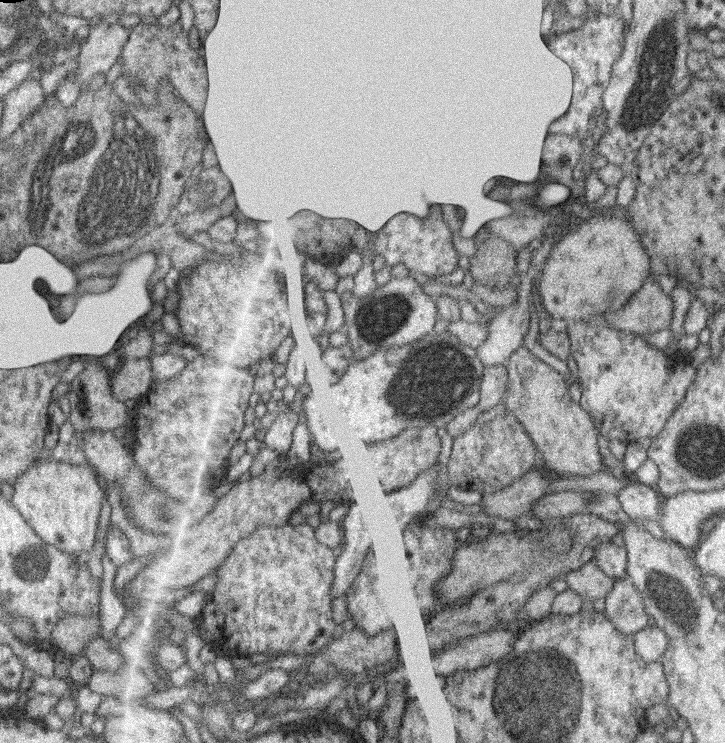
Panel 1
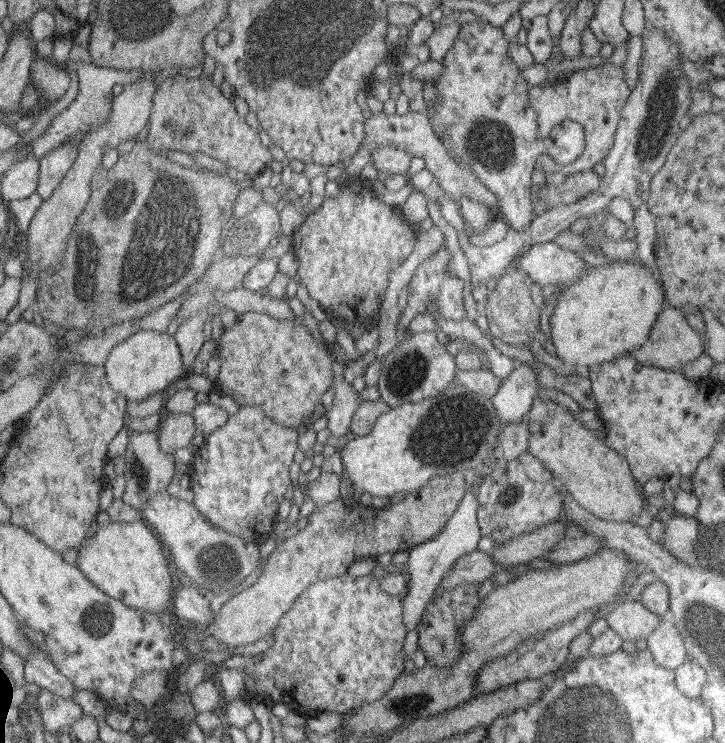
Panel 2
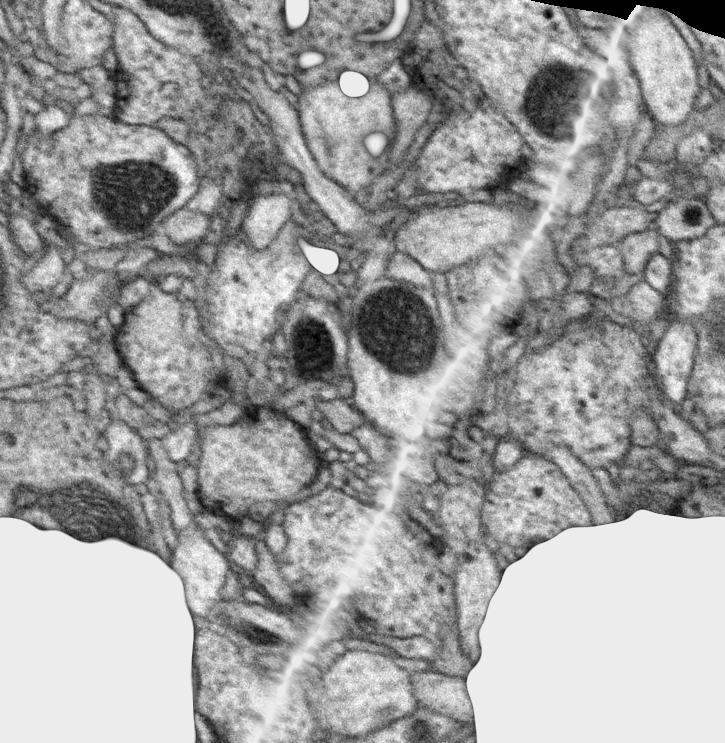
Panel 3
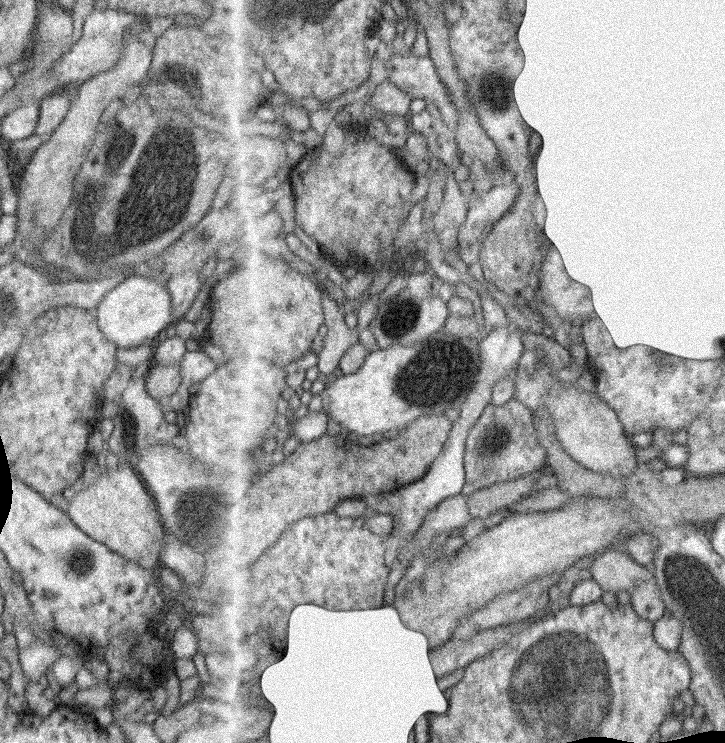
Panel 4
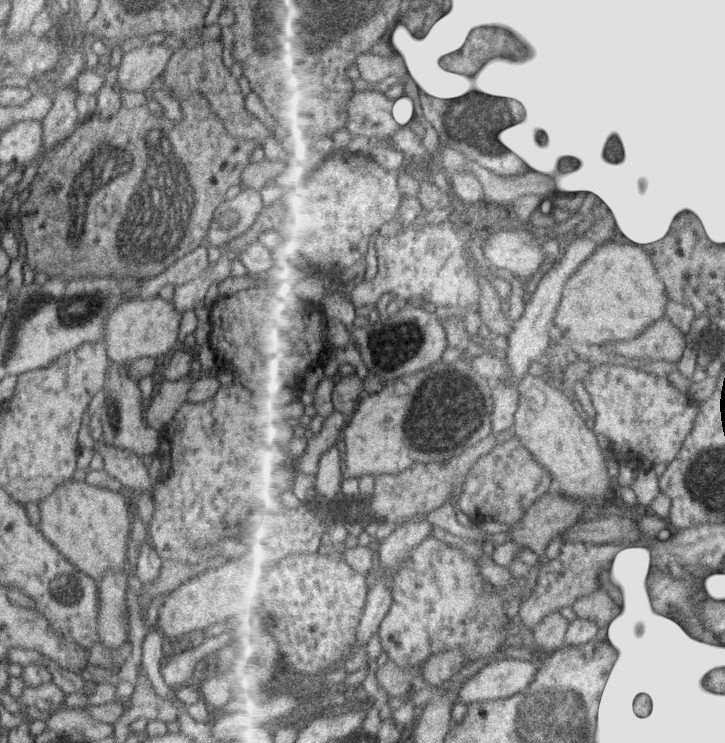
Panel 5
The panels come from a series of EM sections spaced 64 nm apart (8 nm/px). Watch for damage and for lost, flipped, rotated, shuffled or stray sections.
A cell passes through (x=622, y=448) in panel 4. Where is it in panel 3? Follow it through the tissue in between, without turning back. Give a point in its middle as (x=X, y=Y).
(x=438, y=238)

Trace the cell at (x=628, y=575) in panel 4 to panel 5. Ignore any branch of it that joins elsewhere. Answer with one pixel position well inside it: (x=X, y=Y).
(x=599, y=607)

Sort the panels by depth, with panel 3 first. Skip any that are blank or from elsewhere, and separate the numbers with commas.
3, 5, 1, 2, 4

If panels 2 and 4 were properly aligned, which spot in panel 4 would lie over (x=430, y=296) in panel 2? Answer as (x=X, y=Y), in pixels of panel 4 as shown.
(x=425, y=238)

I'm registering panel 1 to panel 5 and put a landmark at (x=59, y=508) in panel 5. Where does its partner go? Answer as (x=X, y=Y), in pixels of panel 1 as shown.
(x=25, y=480)

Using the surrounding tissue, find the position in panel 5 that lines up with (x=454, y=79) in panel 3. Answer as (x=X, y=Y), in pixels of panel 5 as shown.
(x=701, y=373)

